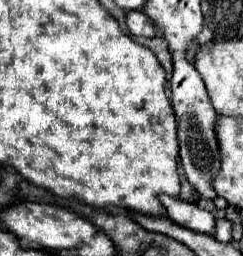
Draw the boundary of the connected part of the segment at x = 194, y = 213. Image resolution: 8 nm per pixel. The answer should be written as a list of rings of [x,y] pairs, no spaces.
[[[160,195],[160,201],[166,207],[168,217],[172,221],[176,221],[178,225],[192,229],[192,231],[198,231],[198,233],[204,233],[204,235],[210,235],[210,237],[216,235],[216,219],[206,209],[192,205],[192,203],[186,203],[182,199],[168,197],[168,195]]]

